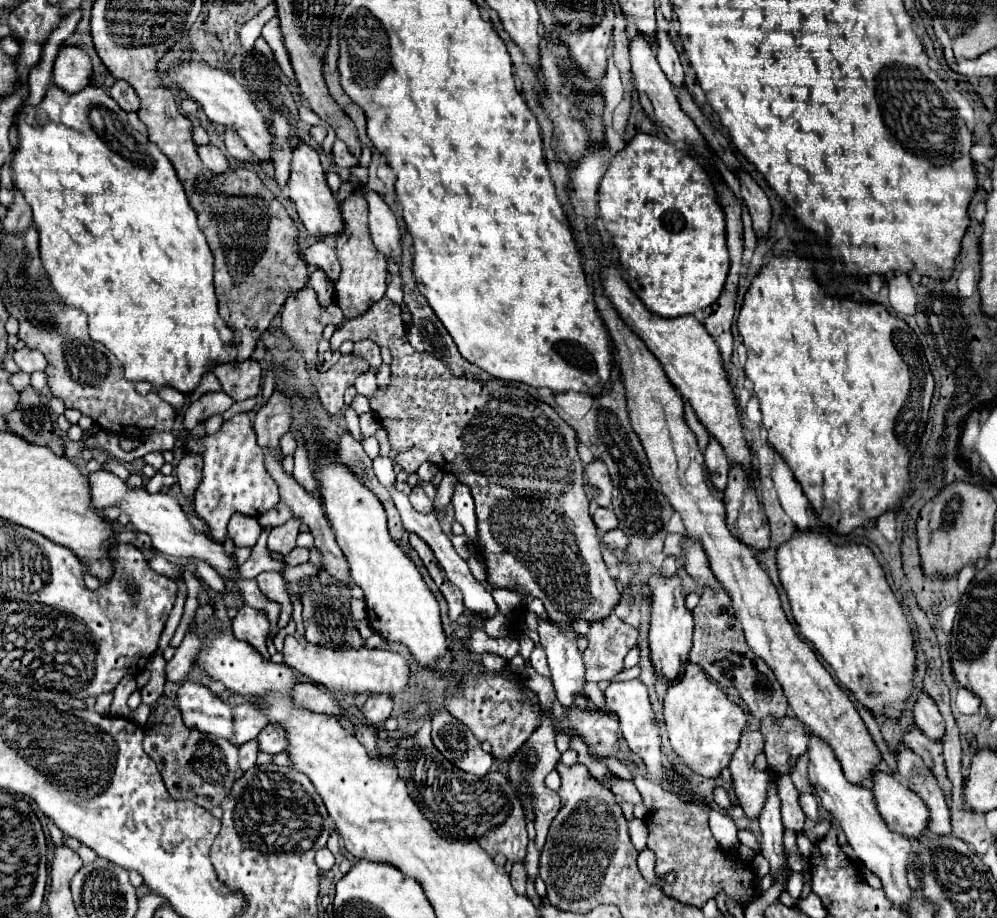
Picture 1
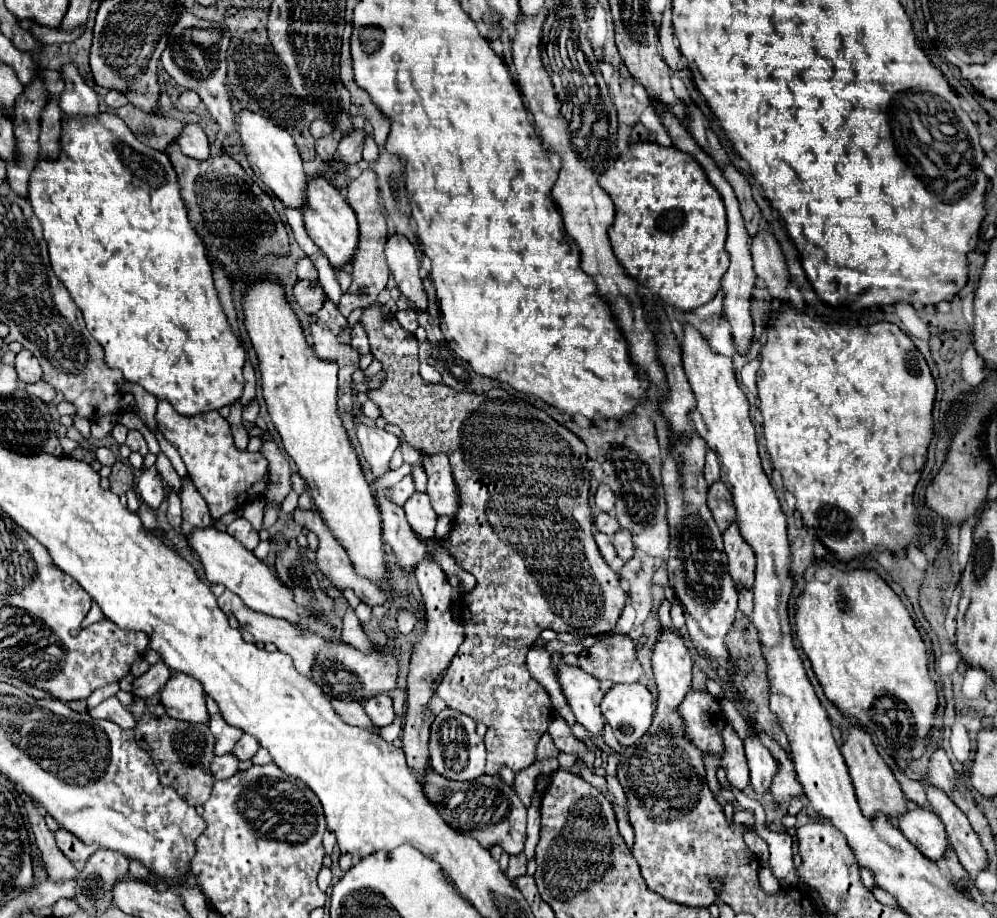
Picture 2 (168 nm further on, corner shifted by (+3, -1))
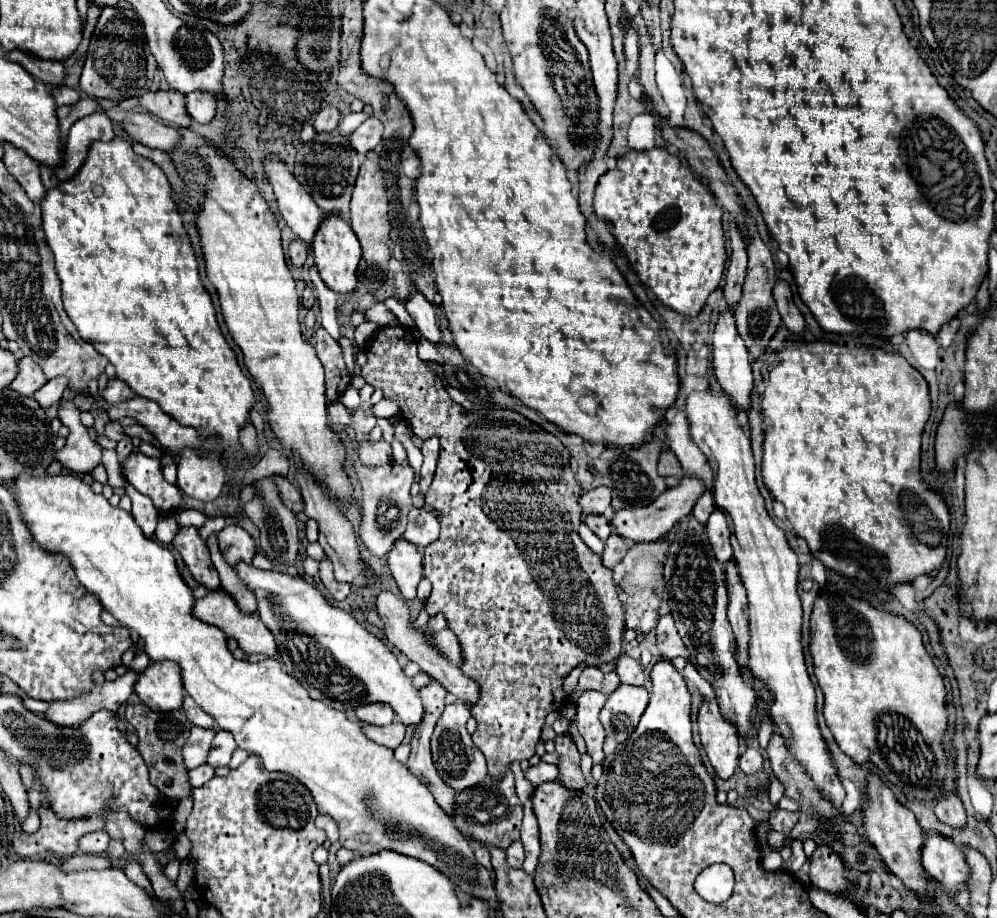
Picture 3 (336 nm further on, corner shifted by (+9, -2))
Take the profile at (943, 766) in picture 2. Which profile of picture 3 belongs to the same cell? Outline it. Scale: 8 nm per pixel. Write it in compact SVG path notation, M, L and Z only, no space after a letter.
M945 792L933 810L941 822L945 822L953 828L965 826L965 810L963 810L963 804L955 792Z

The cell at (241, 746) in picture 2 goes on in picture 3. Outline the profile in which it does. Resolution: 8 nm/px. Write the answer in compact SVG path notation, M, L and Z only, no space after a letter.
M219 730L217 736L215 736L215 740L213 740L213 748L209 752L207 764L215 766L215 768L217 766L227 766L229 760L231 760L231 756L233 756L233 752L235 752L235 748L237 748L235 738L231 738L231 734Z

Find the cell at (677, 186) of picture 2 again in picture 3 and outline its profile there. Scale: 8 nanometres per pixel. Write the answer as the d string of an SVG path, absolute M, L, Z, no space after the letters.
M665 148L645 152L629 150L617 158L617 168L607 170L599 178L593 208L597 218L609 224L611 234L625 250L641 282L671 310L685 316L697 316L705 306L707 296L723 278L727 252L719 204L715 196L693 176L691 168Z

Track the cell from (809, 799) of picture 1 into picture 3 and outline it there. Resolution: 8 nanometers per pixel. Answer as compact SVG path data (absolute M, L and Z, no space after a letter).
M747 748L747 750L741 754L739 768L741 768L745 774L759 774L759 772L763 772L763 768L765 768L765 758L763 758L761 750L757 750L757 748Z

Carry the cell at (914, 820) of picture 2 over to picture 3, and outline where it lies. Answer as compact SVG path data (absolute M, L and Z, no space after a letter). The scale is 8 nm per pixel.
M929 832L921 848L921 866L949 894L955 894L967 880L967 864L963 852L947 836Z

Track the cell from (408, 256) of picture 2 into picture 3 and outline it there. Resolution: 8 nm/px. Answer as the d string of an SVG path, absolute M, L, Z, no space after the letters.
M415 288L409 292L409 296L405 298L405 310L409 312L409 316L415 320L415 326L419 328L419 332L433 344L441 342L441 334L437 328L437 318L435 318L435 310L431 306L431 302Z

